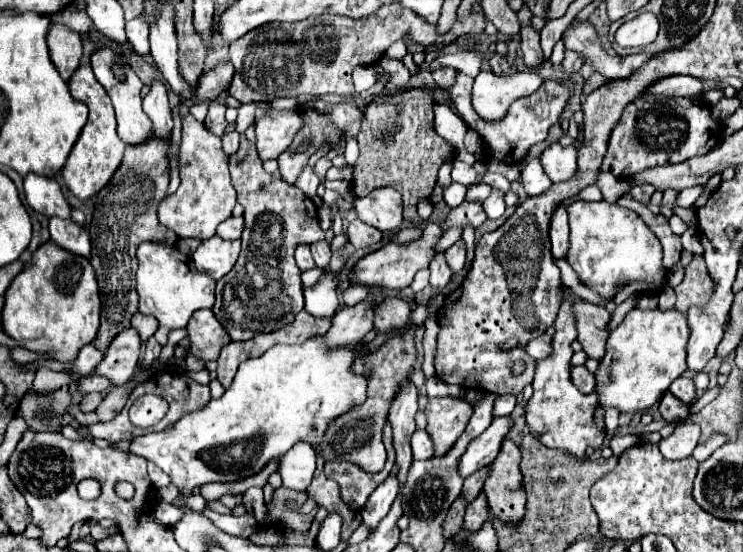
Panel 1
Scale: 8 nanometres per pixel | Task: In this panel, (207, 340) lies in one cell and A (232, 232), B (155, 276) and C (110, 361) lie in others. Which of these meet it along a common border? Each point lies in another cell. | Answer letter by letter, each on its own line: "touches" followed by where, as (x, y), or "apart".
A: apart
B: touches (194, 313)
C: apart

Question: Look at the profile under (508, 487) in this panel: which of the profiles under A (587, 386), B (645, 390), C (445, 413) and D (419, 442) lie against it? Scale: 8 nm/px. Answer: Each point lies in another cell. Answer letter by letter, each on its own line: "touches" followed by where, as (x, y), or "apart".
A: apart
B: apart
C: apart
D: apart

